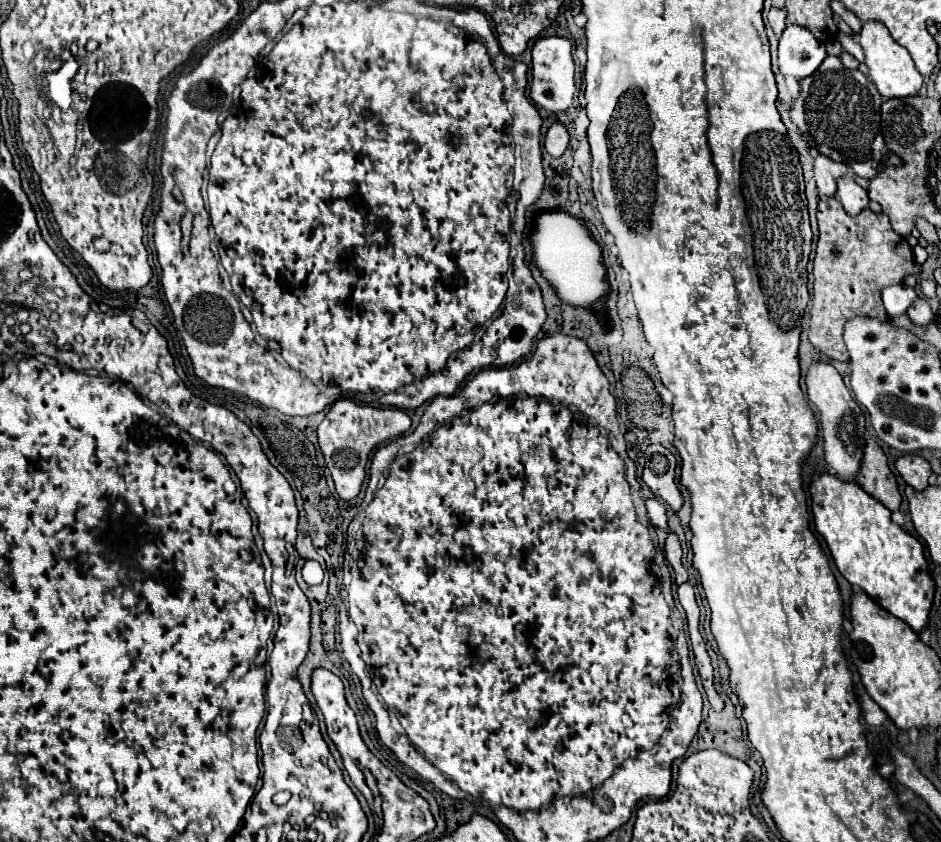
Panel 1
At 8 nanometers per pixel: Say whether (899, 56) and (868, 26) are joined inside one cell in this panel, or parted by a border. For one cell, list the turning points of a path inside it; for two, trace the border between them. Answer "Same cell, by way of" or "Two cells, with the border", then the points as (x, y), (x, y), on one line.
Same cell, by way of (894, 58), (886, 44)

